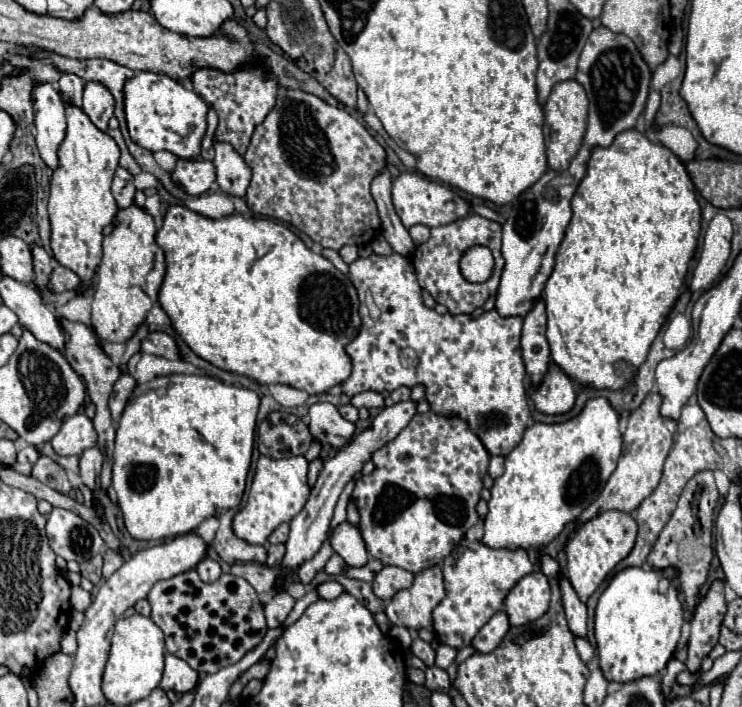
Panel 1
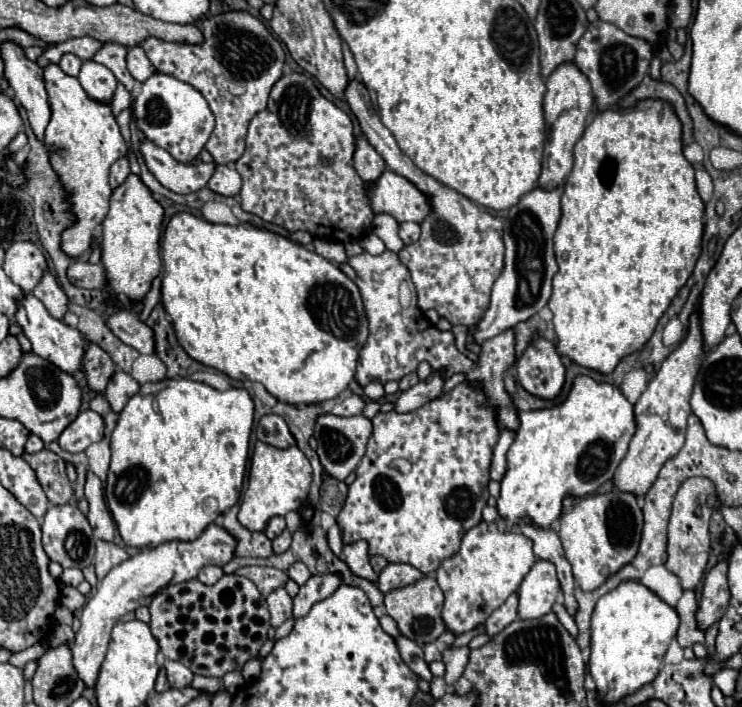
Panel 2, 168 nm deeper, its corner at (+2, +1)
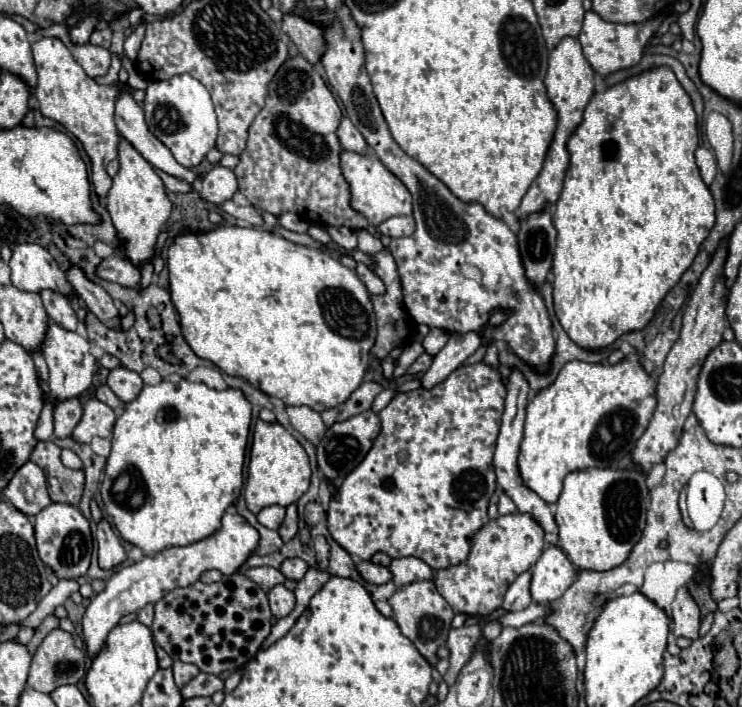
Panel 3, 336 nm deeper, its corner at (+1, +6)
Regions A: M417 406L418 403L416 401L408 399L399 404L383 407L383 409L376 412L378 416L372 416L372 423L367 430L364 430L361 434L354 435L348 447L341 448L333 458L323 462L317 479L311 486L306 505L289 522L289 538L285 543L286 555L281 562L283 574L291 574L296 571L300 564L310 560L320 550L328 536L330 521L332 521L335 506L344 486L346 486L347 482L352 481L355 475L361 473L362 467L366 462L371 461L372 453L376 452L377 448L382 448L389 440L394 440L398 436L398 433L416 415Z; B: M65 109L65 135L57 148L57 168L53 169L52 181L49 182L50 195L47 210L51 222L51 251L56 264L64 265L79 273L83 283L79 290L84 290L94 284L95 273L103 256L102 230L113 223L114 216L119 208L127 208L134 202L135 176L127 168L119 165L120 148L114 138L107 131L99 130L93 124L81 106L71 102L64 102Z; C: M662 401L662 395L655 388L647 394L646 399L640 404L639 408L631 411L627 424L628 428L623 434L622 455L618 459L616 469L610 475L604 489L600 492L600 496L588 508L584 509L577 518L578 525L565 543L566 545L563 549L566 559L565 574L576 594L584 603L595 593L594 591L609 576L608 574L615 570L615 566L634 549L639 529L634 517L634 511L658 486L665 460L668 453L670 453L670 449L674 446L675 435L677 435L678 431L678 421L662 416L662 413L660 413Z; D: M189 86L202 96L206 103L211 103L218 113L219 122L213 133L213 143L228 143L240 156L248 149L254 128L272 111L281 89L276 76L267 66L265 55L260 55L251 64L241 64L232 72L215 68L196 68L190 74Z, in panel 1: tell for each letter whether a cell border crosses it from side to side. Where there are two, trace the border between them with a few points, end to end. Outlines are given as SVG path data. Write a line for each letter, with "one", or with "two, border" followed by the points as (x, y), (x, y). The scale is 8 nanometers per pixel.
A: one
B: two, border (119, 165), (113, 171), (110, 185), (111, 194), (119, 206)
C: two, border (633, 514), (621, 509), (609, 509), (593, 515), (578, 524)
D: one

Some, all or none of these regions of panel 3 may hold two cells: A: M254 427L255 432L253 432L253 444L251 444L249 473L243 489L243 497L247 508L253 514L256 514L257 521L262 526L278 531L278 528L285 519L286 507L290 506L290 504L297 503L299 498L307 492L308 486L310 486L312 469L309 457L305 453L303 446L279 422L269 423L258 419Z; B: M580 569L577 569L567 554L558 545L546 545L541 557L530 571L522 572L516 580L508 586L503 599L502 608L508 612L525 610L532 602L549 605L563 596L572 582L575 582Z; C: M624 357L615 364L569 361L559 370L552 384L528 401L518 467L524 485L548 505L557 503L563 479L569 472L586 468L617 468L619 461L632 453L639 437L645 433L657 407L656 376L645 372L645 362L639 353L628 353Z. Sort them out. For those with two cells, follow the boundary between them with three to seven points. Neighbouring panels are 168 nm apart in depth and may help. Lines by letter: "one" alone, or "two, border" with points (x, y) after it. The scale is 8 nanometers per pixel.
A: two, border (285, 507), (276, 504), (267, 505), (256, 515)
B: two, border (530, 571), (529, 590), (534, 600)
C: one

